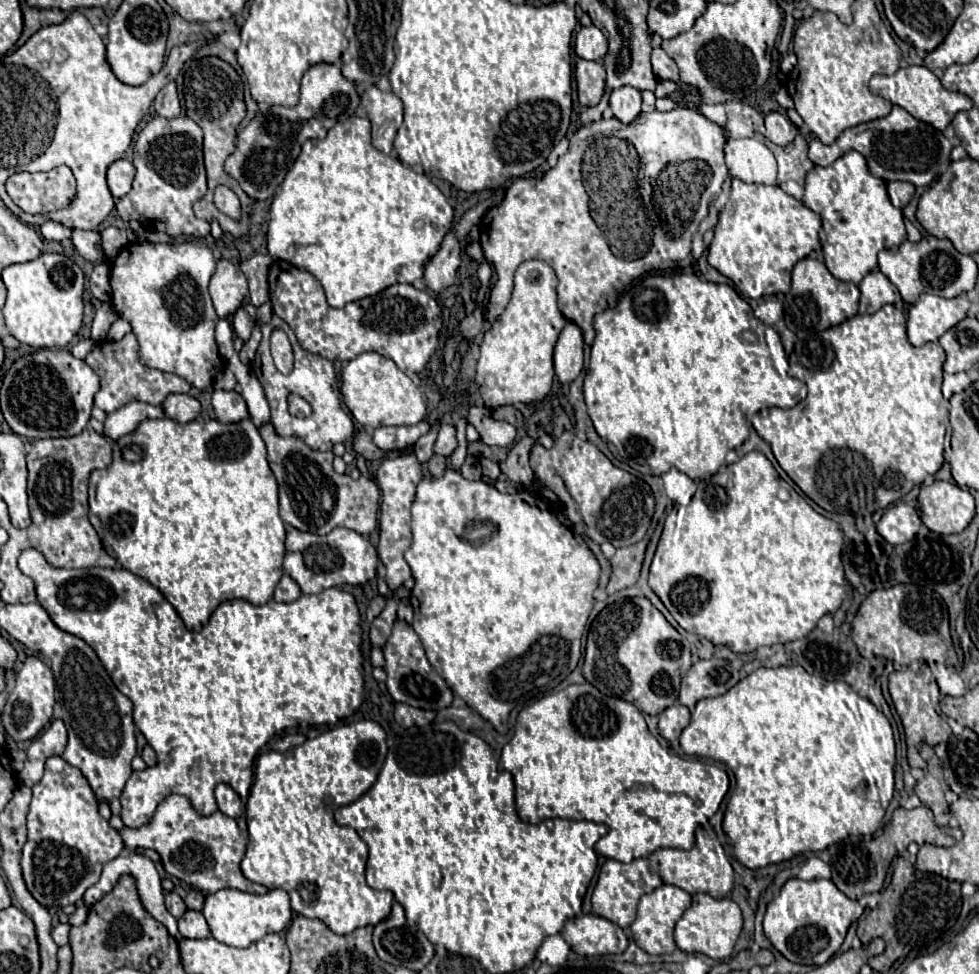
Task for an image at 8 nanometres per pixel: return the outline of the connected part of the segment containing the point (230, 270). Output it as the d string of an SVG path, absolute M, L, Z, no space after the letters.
M221 259L209 283L209 295L219 319L229 319L247 295L247 279L237 265Z

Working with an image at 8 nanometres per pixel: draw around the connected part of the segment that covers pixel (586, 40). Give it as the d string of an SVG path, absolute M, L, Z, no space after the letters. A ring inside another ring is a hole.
M595 25L581 27L581 31L575 37L575 53L581 59L591 59L591 61L603 59L605 53L607 53L605 35Z

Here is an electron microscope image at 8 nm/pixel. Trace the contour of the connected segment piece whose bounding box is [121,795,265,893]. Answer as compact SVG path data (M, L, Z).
M171 795L167 797L155 811L153 821L139 829L125 827L121 831L121 839L129 851L143 847L143 849L155 849L161 859L167 873L175 875L177 879L193 885L195 889L203 893L215 893L225 887L233 887L245 893L265 893L263 885L251 883L241 873L241 859L245 855L247 839L241 835L235 819L215 813L209 817L203 817L195 813L189 799L183 795Z

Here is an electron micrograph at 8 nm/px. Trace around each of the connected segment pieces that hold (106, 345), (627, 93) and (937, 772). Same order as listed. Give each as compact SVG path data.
M127 333L121 341L101 341L95 345L95 349L85 357L85 363L99 375L101 379L101 389L95 395L95 405L103 409L105 413L113 413L125 403L131 401L143 401L151 405L161 405L167 395L171 393L189 393L191 385L173 375L173 373L163 373L157 369L151 369L139 361L137 353L137 339L133 333Z
M621 87L611 93L609 107L621 123L631 123L641 113L641 93L633 87Z
M931 767L925 773L925 779L915 785L915 793L921 799L921 803L933 811L935 823L945 827L949 823L951 815L949 815L949 805L943 797L943 771L941 771L941 767Z

